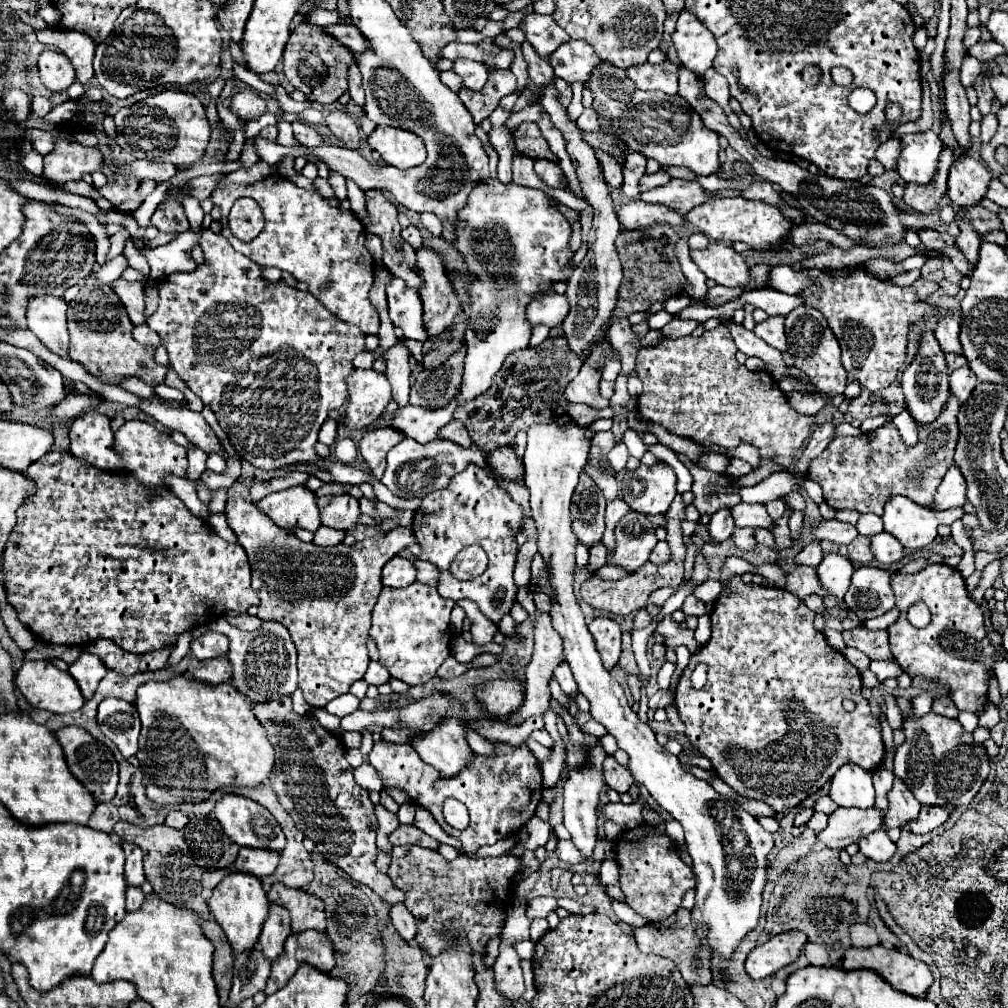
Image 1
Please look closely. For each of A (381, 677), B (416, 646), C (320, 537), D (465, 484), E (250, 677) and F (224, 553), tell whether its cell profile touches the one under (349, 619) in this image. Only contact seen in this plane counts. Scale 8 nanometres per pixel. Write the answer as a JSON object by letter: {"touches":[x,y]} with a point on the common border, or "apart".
{"A":{"touches":[366,669]},"B":{"touches":[371,612]},"C":{"touches":[326,545]},"D":{"touches":[413,534]},"E":{"touches":[287,630]},"F":{"touches":[251,571]}}

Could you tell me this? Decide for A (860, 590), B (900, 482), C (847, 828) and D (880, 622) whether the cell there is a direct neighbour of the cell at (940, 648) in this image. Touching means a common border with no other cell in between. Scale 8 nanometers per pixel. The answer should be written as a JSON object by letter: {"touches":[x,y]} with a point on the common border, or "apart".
{"A":{"touches":[891,588]},"B":"apart","C":"apart","D":{"touches":[897,617]}}

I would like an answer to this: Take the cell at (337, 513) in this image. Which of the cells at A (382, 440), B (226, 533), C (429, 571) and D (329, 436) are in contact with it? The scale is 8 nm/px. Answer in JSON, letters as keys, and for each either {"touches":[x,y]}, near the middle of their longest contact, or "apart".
{"A":"apart","B":"apart","C":"apart","D":"apart"}

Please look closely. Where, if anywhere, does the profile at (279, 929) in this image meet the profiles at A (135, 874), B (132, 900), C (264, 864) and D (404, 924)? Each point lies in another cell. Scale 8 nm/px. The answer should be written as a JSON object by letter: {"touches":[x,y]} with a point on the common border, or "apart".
{"A":"apart","B":"apart","C":"apart","D":"apart"}

